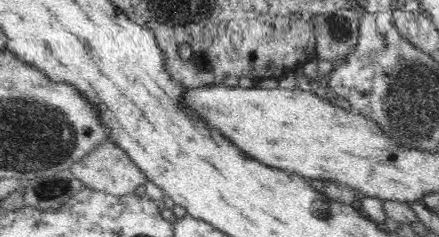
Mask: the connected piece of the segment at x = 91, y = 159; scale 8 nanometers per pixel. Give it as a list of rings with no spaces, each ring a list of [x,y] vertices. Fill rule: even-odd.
[[[112,140],[98,144],[90,154],[86,154],[83,160],[76,162],[71,171],[86,187],[114,196],[132,194],[138,186],[142,186],[147,181],[146,175],[138,169],[138,166],[130,159],[126,151],[122,150]]]

